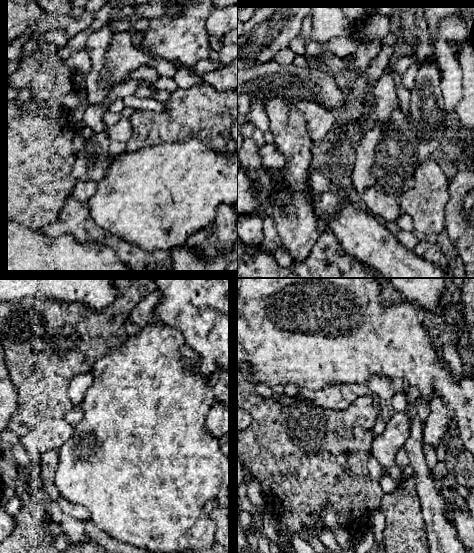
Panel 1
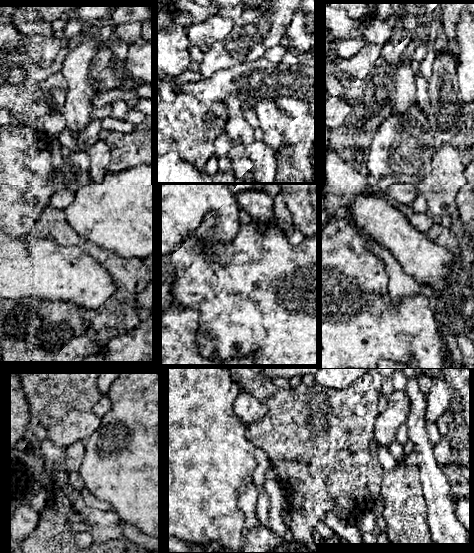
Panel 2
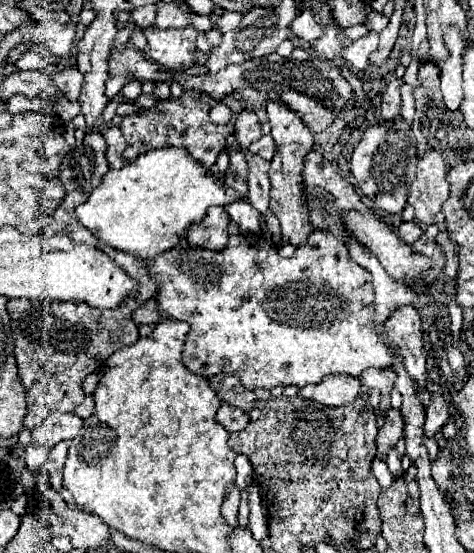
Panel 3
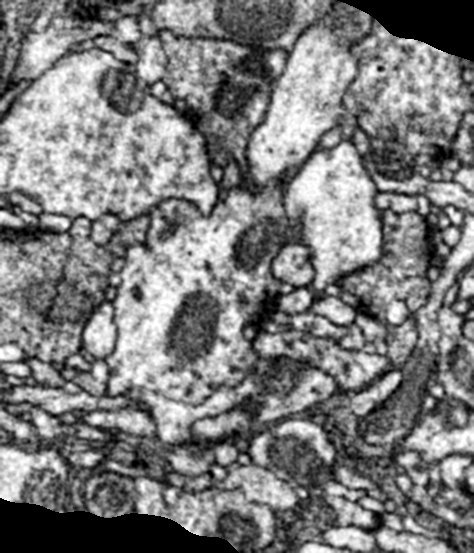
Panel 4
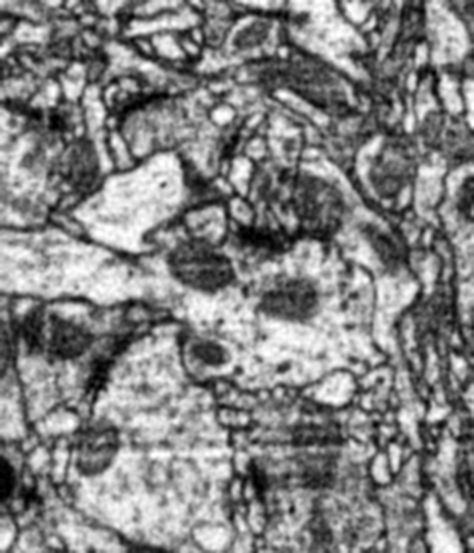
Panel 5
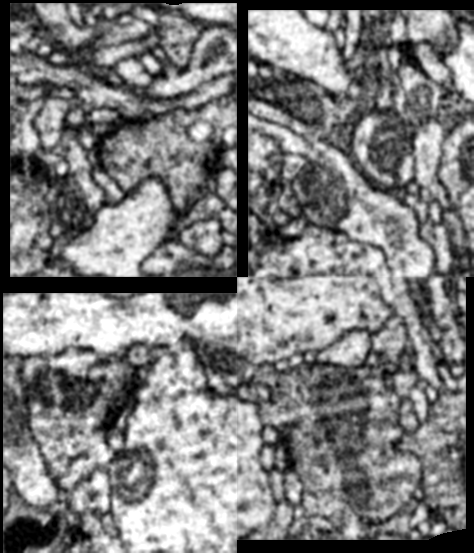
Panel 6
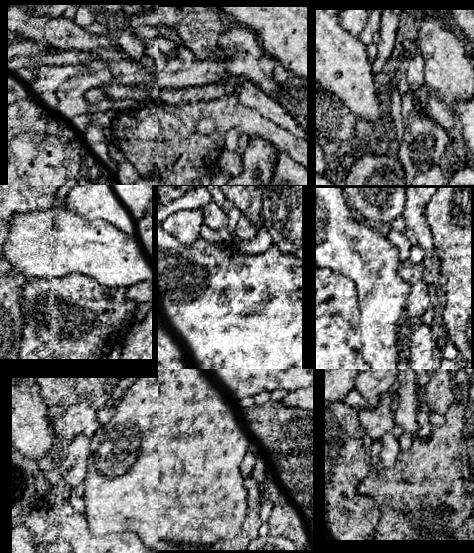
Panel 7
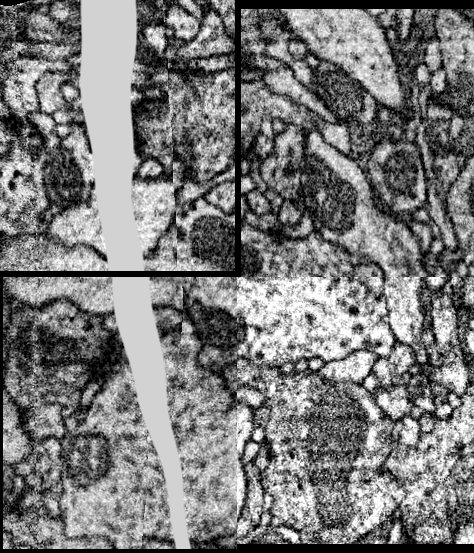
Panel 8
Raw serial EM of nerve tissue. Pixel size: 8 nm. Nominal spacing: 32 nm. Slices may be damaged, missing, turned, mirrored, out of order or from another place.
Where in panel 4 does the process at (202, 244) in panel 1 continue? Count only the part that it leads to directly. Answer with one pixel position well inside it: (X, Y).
(289, 266)

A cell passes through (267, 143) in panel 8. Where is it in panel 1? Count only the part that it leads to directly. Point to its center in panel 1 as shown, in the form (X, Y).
(270, 155)

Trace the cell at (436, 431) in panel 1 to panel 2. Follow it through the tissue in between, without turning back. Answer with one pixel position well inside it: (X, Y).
(437, 403)

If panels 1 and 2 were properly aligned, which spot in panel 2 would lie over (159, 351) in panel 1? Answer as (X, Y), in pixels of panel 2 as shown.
(178, 334)

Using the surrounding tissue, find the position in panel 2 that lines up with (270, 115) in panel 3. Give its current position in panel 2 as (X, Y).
(260, 120)

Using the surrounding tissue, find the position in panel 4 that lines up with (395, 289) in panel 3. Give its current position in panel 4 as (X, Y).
(176, 423)

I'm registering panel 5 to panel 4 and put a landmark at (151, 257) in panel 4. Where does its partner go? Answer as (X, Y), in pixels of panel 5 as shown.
(245, 364)

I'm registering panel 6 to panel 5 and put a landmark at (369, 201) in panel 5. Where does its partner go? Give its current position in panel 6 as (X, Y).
(371, 180)

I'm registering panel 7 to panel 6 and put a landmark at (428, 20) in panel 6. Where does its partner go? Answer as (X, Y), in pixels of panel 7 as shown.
(447, 66)

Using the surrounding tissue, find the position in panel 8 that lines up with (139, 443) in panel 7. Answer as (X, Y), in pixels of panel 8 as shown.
(107, 451)

